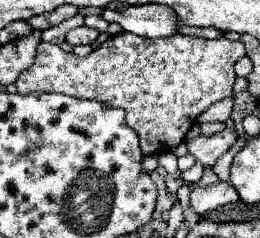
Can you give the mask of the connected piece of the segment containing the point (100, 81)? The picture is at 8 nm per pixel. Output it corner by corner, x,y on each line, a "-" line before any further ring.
134,33
108,37
88,57
62,51
54,43
40,43
34,63
16,79
18,93
64,93
80,99
100,99
126,111
126,123
138,133
144,155
160,155
178,147
196,117
212,103
232,95
234,63
242,59
244,45
220,37
216,41
172,35
148,39

